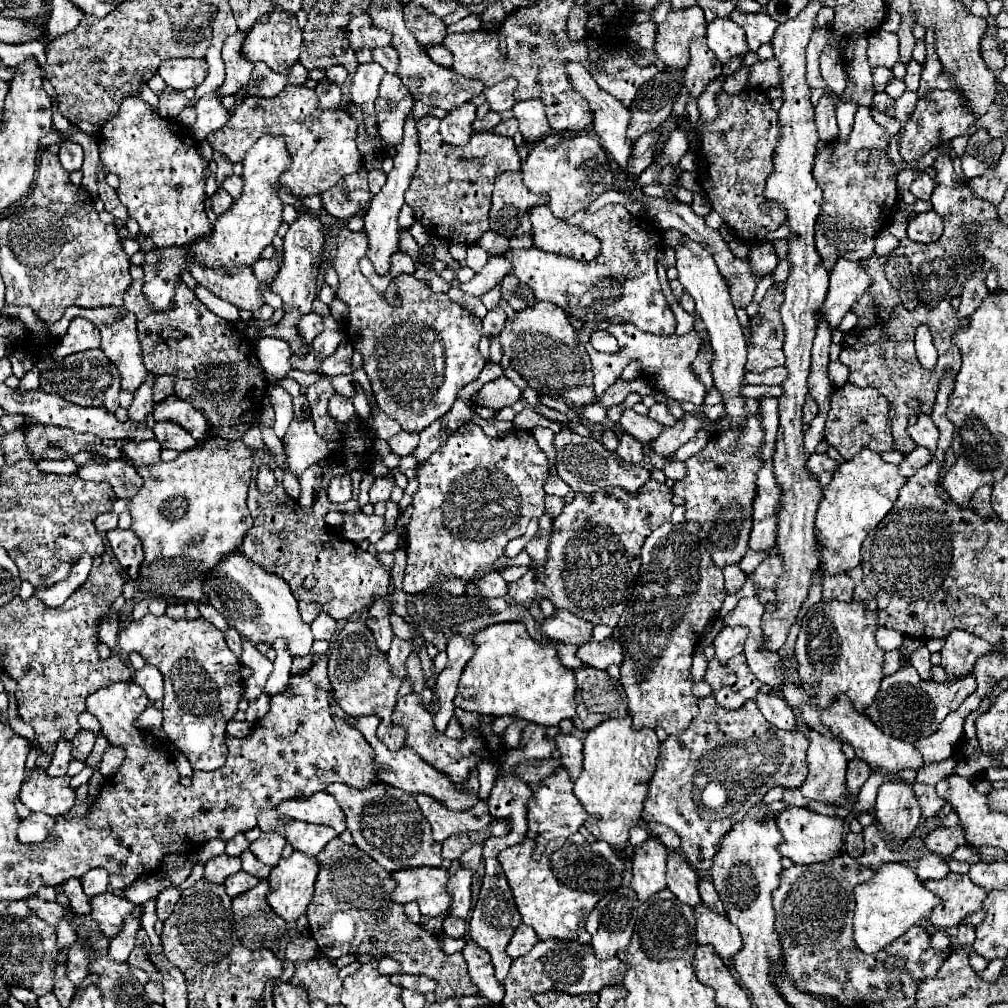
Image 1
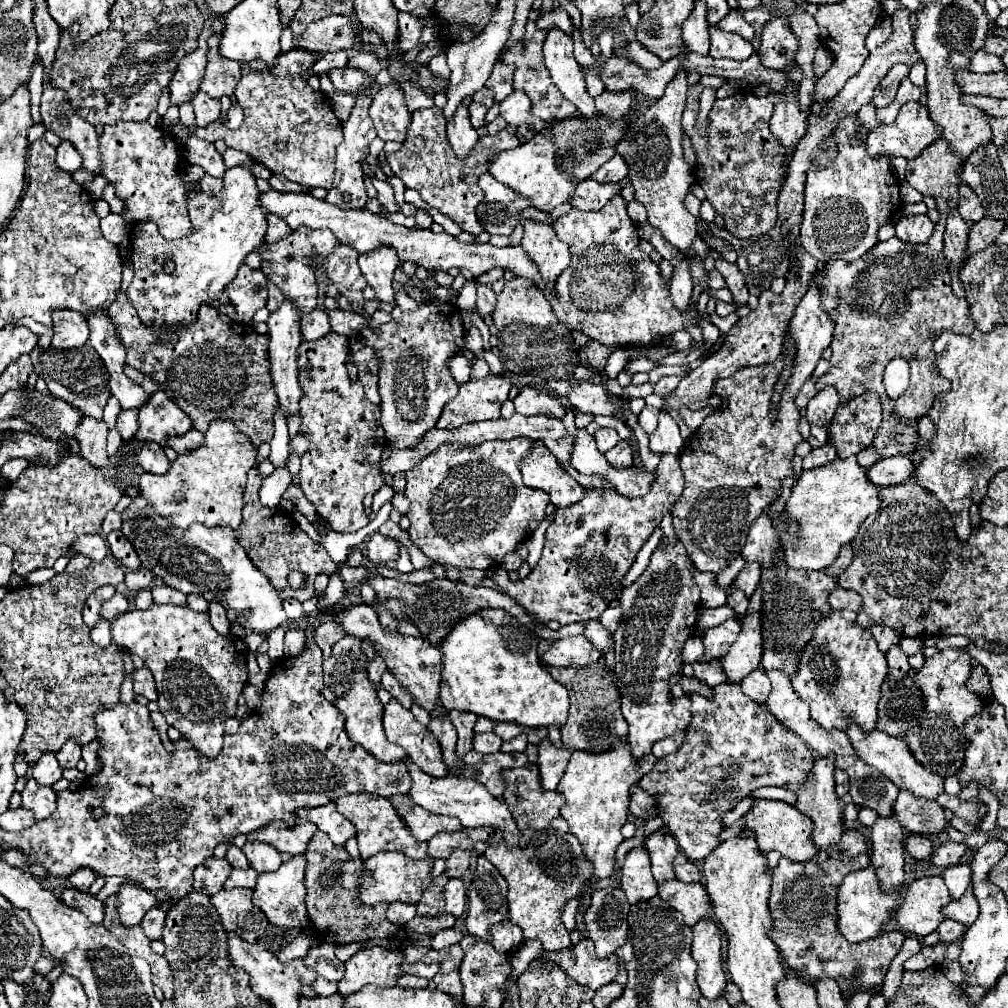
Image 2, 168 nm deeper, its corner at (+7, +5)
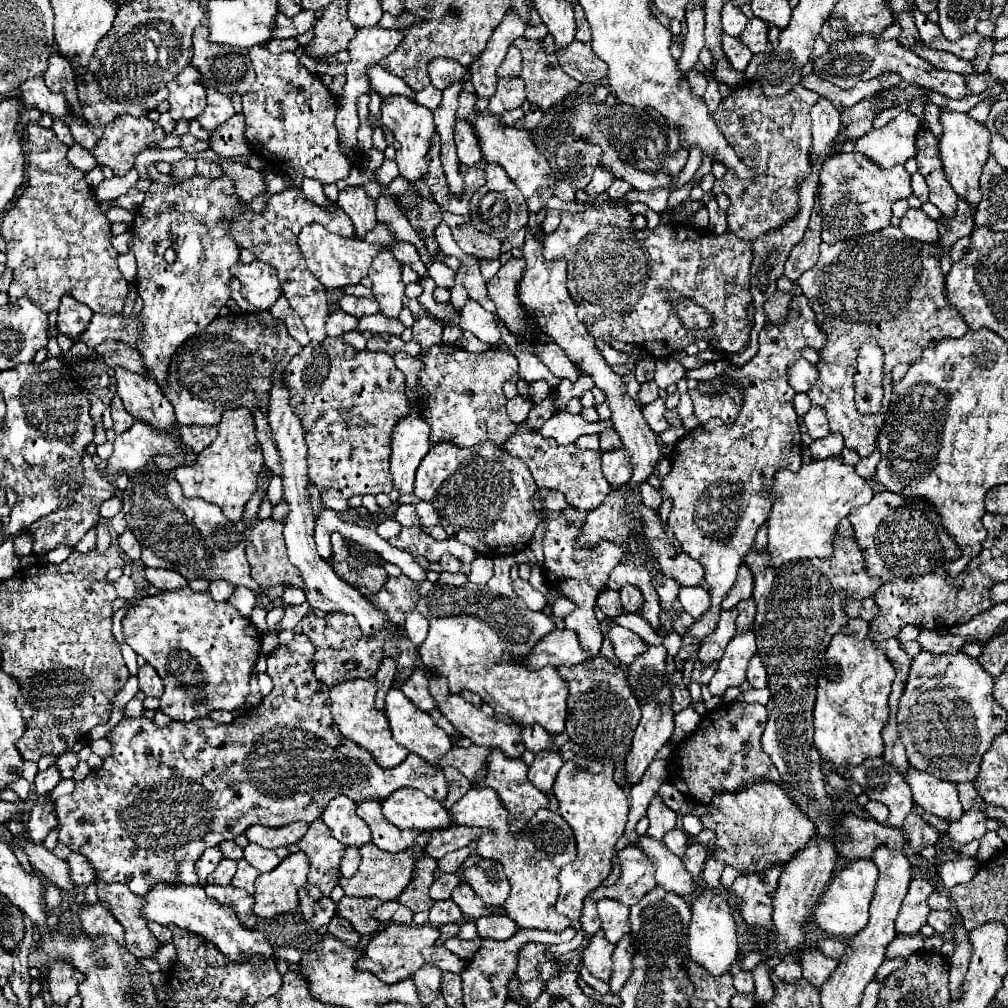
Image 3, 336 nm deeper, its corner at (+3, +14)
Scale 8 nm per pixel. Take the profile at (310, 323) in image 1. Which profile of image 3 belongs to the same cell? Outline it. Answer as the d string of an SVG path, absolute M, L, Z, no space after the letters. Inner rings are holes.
M337 310L327 320L327 336L341 336L345 332L355 332L359 320L343 310Z

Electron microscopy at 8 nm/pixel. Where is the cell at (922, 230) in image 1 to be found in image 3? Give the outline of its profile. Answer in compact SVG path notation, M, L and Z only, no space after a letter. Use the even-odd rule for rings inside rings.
M909 208L905 212L905 216L901 218L899 228L911 240L919 240L919 242L927 242L927 244L937 244L937 240L939 240L935 220L931 220L923 210Z

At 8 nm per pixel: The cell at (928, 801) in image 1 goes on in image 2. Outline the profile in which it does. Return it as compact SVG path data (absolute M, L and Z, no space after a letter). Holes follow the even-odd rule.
M905 789L899 791L893 809L903 827L911 833L939 833L947 825L943 807L937 801L911 795L911 791Z

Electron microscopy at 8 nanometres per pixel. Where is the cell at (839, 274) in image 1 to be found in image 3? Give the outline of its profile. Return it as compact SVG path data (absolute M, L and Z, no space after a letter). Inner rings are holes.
M794 296L789 304L789 316L787 316L787 320L783 322L783 326L779 326L779 324L771 324L771 322L767 322L765 326L763 326L763 330L759 332L759 352L757 352L757 356L753 358L753 360L749 360L749 362L745 362L743 366L739 366L739 368L733 368L733 370L725 370L723 372L723 380L725 382L729 382L729 380L735 380L735 382L741 382L743 386L745 386L745 394L747 394L747 398L745 398L745 404L743 404L743 410L741 410L741 414L739 414L739 418L735 420L735 424L731 424L731 426L727 426L725 422L719 422L719 420L711 420L711 422L707 422L707 424L701 424L701 426L697 426L695 430L691 430L691 432L687 432L685 434L685 438L683 440L679 440L677 444L675 444L675 448L673 448L673 454L671 454L671 472L665 476L665 480L663 480L663 490L665 490L665 496L673 502L673 506L671 506L671 512L669 512L669 520L667 520L667 524L669 524L669 528L673 530L673 536L679 540L679 544L681 544L681 550L683 552L687 552L691 558L695 558L701 566L703 566L703 570L705 570L705 580L707 580L707 584L709 584L709 596L711 596L711 606L707 608L707 612L703 612L703 616L699 618L699 620L695 620L693 622L693 626L687 630L687 634L683 636L683 644L681 644L681 650L677 652L677 656L675 656L675 668L679 670L679 672L683 672L683 664L691 658L691 654L705 642L705 638L717 628L717 622L719 622L719 612L721 612L721 602L725 600L725 596L729 594L729 590L731 590L731 586L735 584L735 578L737 578L737 570L739 570L739 566L743 564L743 558L747 556L747 552L751 550L751 546L755 544L755 534L757 534L757 530L765 524L765 520L767 520L767 510L769 510L769 506L771 506L771 498L763 498L763 496L759 496L759 490L761 488L769 488L771 486L771 482L773 482L773 474L777 472L777 470L781 470L781 468L787 468L787 470L799 470L801 468L801 434L799 434L799 424L797 424L797 414L795 414L795 408L793 408L793 396L795 396L795 390L789 386L789 382L787 382L787 364L791 362L791 360L795 360L795 358L801 358L801 350L803 348L813 348L813 350L821 350L823 346L825 346L825 334L819 330L819 326L817 326L817 322L815 322L815 314L813 314L813 310L811 310L811 306L809 306L809 302L807 302L807 298L803 298L803 296Z

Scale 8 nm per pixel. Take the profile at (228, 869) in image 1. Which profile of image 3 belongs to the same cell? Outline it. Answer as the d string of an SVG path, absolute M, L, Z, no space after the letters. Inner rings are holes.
M223 858L219 862L219 866L207 876L207 884L223 884L223 886L231 884L231 880L235 876L235 870L237 870L237 862Z

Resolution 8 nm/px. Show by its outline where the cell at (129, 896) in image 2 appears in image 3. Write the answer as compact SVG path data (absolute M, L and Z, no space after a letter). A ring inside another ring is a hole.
M155 886L151 894L145 894L145 902L147 904L143 906L143 916L147 920L165 926L175 924L179 928L191 930L203 936L213 946L217 946L231 960L239 960L241 956L253 956L253 954L259 954L263 958L273 958L273 946L265 940L265 936L257 930L243 928L235 918L235 912L215 902L215 898L209 898L203 886Z

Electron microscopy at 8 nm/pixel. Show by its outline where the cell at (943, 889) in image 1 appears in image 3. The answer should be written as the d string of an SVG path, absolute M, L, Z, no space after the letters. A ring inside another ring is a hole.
M913 880L909 884L909 892L903 898L899 916L895 920L895 932L899 934L919 934L919 928L927 922L927 914L931 908L927 906L927 898L935 892L935 886L927 880Z

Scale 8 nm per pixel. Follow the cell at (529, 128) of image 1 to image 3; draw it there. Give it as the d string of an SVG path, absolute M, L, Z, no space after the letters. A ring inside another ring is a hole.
M511 76L511 78L497 78L497 90L489 100L489 112L495 116L501 116L501 112L519 108L525 100L525 86L523 78Z

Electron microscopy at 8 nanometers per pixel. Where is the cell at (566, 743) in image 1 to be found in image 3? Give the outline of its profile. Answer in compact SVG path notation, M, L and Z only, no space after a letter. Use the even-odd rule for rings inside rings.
M539 752L535 754L533 764L529 766L529 774L527 778L531 780L531 784L539 790L543 790L545 794L551 794L553 790L553 782L557 778L559 768L563 766L563 760L559 756L559 752Z

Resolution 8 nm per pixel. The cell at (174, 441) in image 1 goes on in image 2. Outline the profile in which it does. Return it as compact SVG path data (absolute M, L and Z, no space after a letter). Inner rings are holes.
M191 429L191 431L187 431L185 435L169 437L169 439L167 439L167 443L169 443L169 447L173 447L177 453L191 451L191 449L199 447L199 443L203 443L203 433L199 433L197 429Z

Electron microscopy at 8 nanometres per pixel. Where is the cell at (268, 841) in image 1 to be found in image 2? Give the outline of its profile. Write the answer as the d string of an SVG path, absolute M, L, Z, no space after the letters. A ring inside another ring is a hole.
M249 841L243 847L247 859L251 861L251 867L257 873L265 873L265 871L275 871L283 861L279 857L279 851L275 847L271 847L269 843L255 843Z

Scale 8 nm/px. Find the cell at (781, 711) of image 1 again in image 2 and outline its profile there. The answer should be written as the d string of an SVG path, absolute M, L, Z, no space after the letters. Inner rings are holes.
M755 669L751 675L747 675L741 681L741 689L747 697L751 697L753 701L765 703L767 695L771 693L771 681L767 679L767 675L763 673L763 669Z

